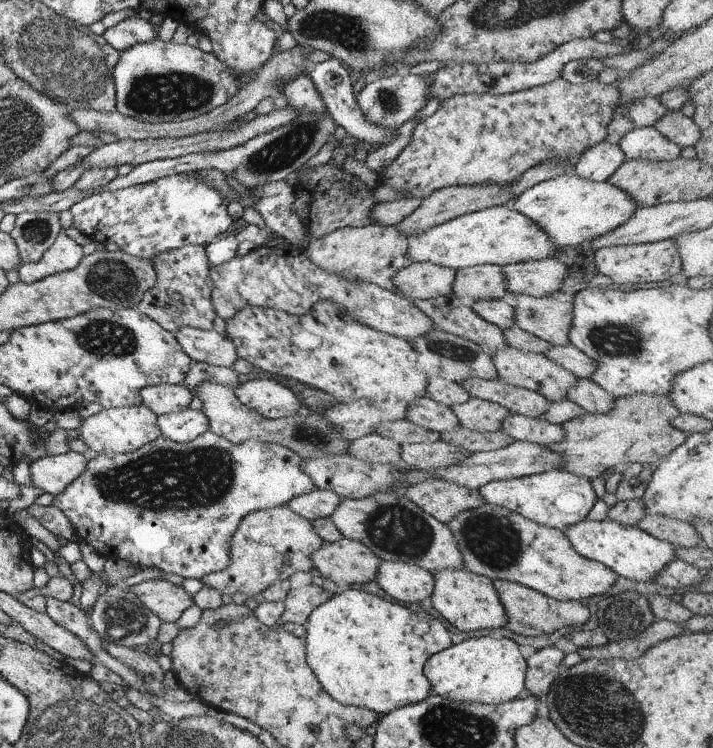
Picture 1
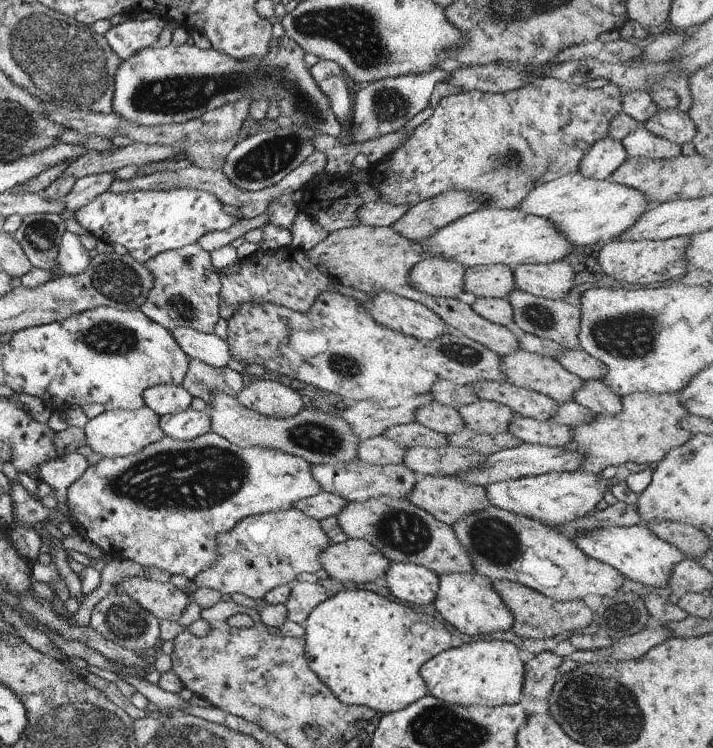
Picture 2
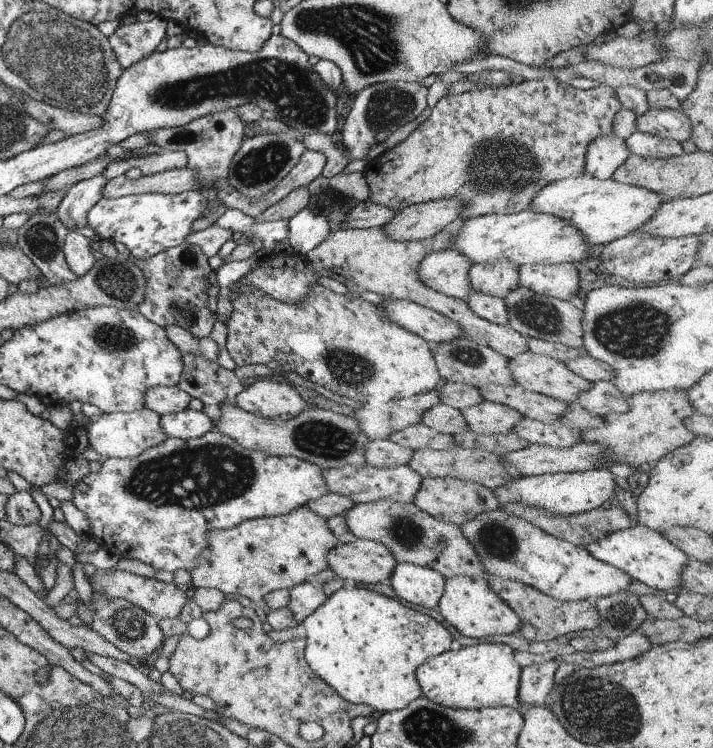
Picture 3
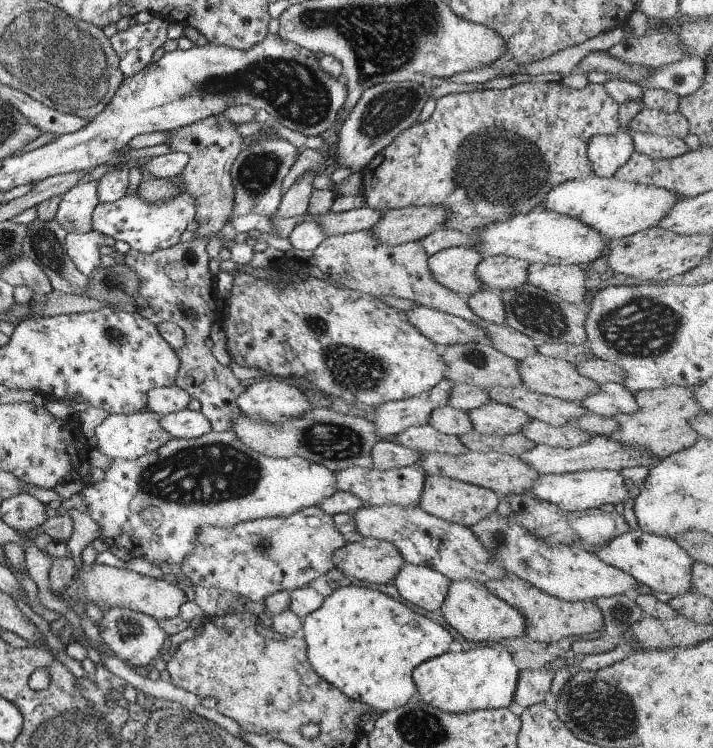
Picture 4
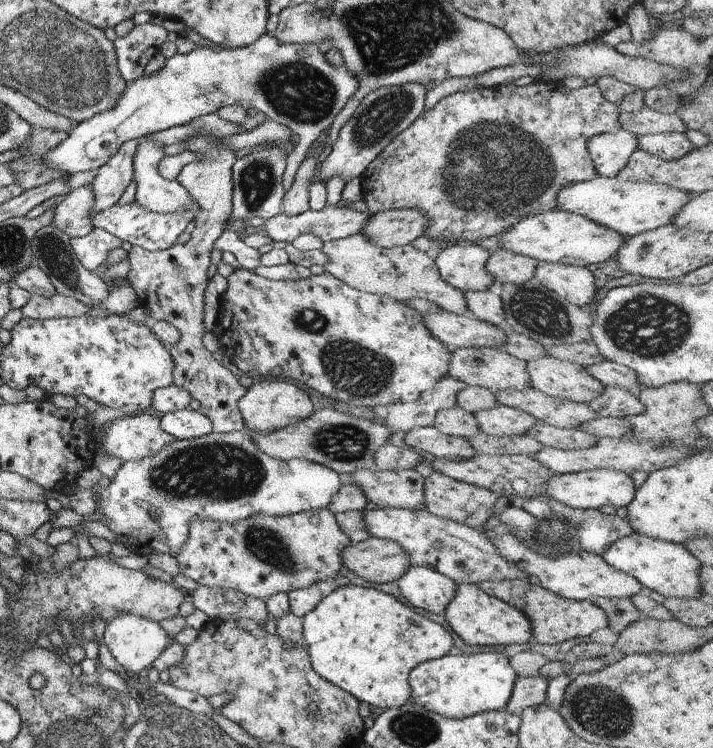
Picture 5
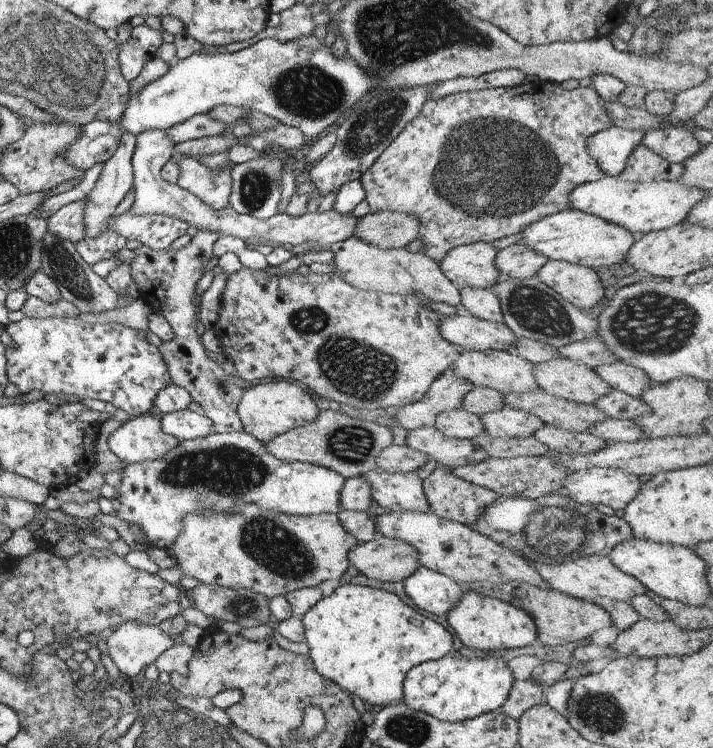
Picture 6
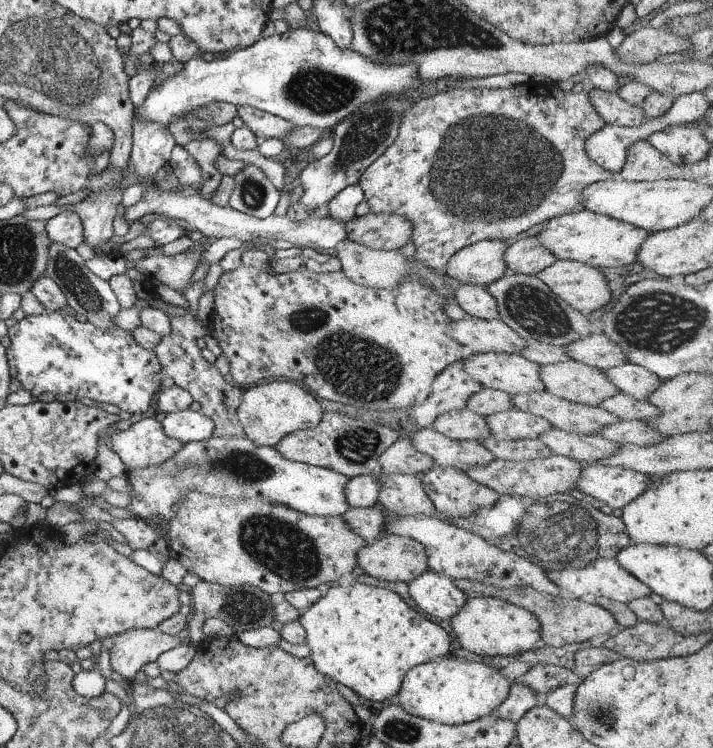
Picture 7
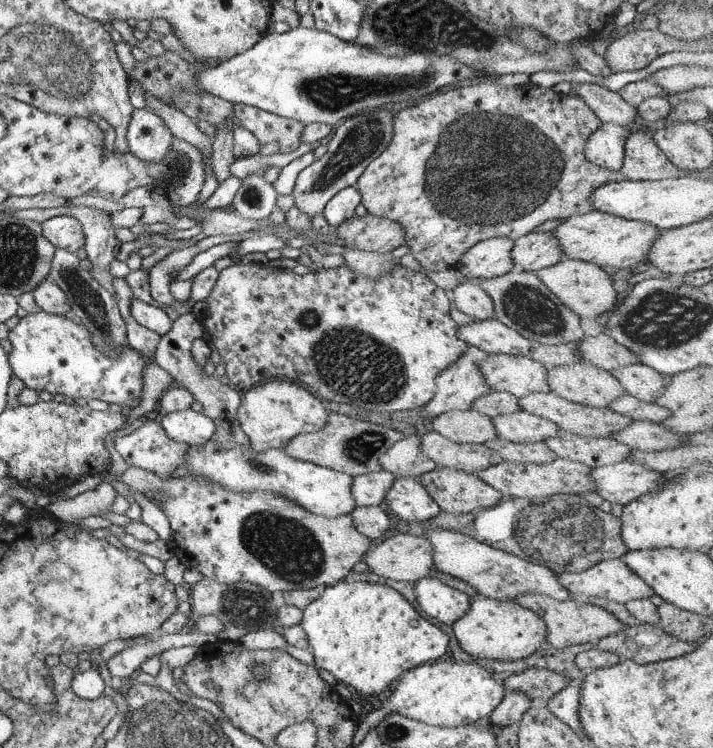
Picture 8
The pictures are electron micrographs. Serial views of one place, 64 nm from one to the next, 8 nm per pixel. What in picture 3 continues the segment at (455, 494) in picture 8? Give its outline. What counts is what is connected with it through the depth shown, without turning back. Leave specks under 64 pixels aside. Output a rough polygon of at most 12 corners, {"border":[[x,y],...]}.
{"border":[[423,478],[413,503],[459,527],[500,508],[492,489]]}

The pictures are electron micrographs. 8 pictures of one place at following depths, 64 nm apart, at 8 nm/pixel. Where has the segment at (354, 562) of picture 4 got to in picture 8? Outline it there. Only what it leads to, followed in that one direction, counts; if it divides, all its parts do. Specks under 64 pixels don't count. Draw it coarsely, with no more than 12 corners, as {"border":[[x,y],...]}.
{"border":[[391,534],[370,546],[369,570],[417,582],[434,570],[432,543]]}

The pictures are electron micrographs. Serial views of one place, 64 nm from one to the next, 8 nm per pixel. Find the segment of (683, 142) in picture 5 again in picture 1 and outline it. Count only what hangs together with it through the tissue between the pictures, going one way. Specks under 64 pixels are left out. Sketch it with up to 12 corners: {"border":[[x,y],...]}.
{"border":[[654,127],[619,142],[627,160],[671,161],[681,147]]}

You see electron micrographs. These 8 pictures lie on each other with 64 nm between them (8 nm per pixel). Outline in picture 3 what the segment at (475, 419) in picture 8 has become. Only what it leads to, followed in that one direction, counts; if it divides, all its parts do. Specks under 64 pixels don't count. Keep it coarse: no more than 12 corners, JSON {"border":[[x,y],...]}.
{"border":[[442,402],[423,414],[422,423],[453,437],[468,431],[461,411]]}

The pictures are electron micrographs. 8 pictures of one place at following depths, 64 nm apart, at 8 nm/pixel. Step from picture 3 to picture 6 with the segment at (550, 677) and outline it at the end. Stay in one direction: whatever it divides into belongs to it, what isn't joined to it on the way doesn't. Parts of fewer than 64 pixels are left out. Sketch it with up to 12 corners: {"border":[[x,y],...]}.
{"border":[[514,681],[500,711],[518,720],[542,705],[544,689]]}

